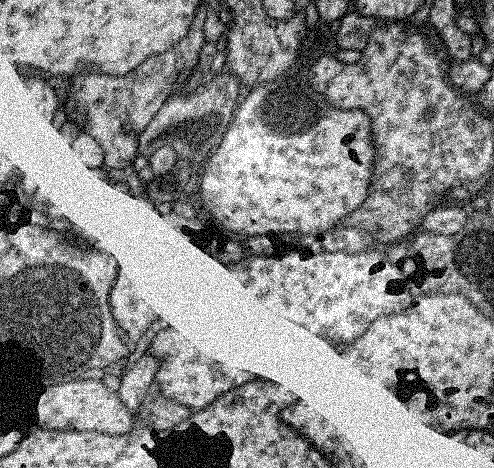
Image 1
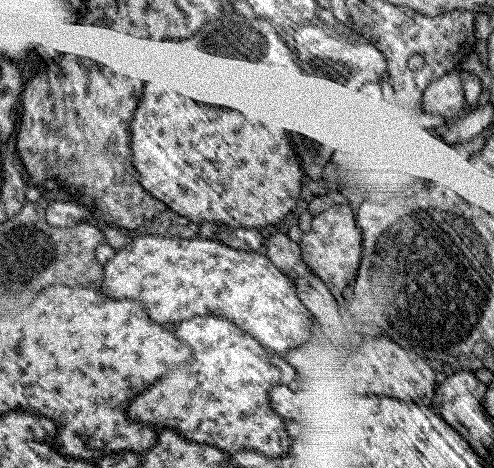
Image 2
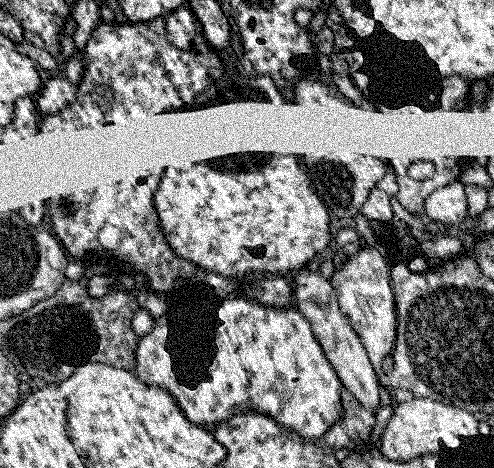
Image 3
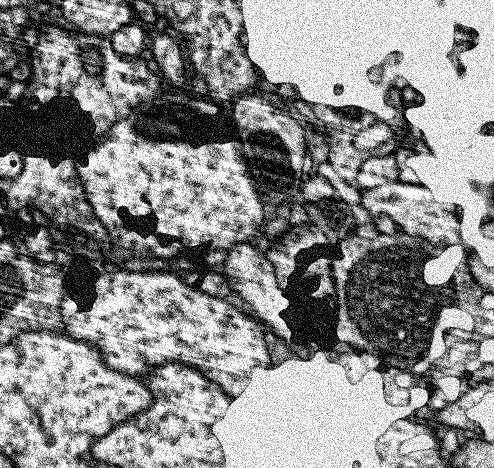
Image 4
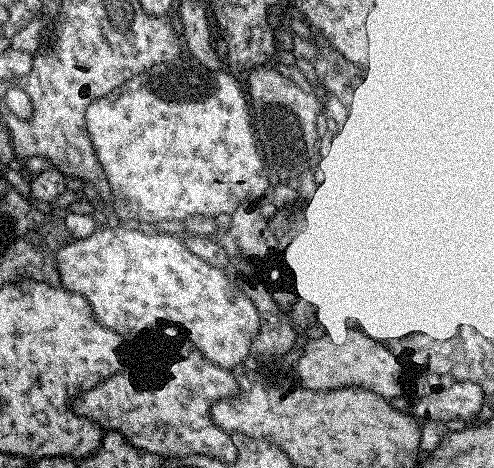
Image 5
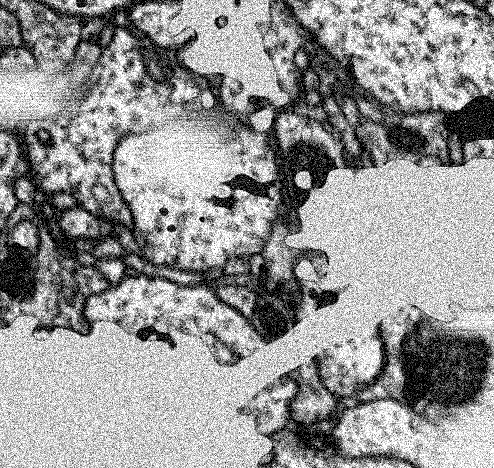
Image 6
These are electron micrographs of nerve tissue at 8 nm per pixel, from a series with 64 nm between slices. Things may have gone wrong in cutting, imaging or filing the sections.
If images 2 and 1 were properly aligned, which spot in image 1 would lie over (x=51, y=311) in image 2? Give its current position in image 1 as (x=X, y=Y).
(x=461, y=322)

